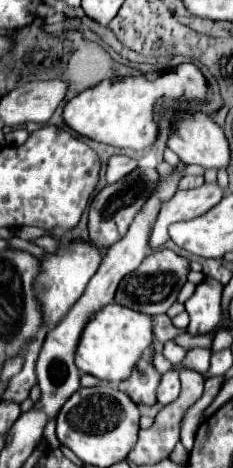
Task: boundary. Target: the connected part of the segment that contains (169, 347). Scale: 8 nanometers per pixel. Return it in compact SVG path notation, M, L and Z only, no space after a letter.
M170 341L170 343L166 343L166 345L164 345L164 351L162 351L162 353L164 353L164 357L166 357L172 365L178 365L178 363L184 359L186 349L182 349L182 347L178 347L176 343L172 343L172 341Z

